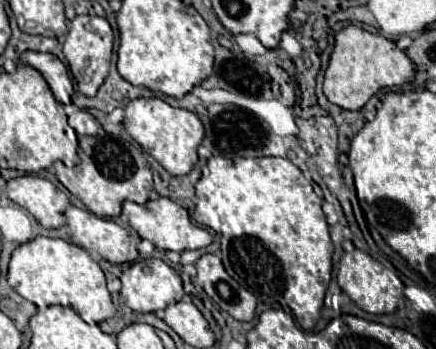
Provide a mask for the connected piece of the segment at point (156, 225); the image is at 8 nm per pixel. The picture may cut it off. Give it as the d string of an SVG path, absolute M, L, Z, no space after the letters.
M158 197L154 201L148 201L144 205L139 205L131 201L125 201L122 205L122 213L129 214L130 227L146 241L150 241L156 249L160 251L188 251L188 249L204 249L212 243L210 231L204 227L198 227L190 221L190 215L184 207L174 203L168 197Z

